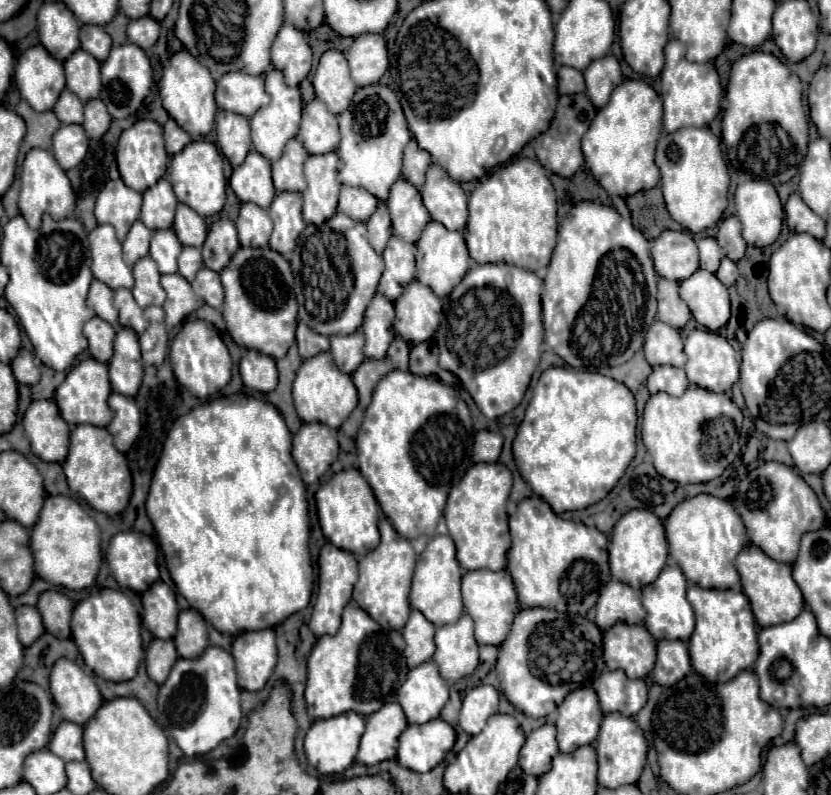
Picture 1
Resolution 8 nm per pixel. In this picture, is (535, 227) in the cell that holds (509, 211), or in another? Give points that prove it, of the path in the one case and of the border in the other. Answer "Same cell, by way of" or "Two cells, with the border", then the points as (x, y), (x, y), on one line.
Same cell, by way of (531, 222)

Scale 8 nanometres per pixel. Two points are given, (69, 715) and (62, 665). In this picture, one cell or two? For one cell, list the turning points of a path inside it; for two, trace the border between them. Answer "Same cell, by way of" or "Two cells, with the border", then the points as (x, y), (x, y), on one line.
Same cell, by way of (60, 697)

